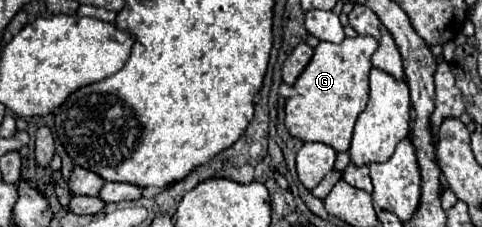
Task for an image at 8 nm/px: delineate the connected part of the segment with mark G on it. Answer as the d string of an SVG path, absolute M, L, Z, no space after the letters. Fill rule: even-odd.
M354 37L342 43L320 41L306 69L298 75L296 95L286 99L284 125L292 137L300 141L320 141L336 151L348 151L352 129L368 103L368 73L372 69L370 57L376 51L374 37Z

